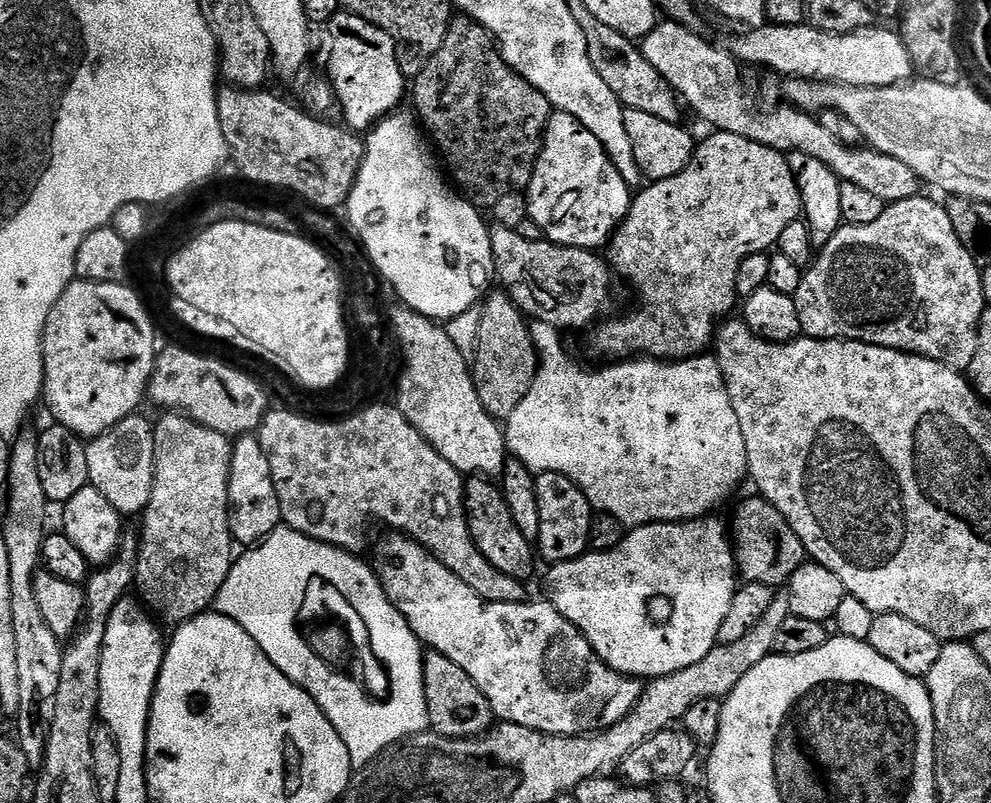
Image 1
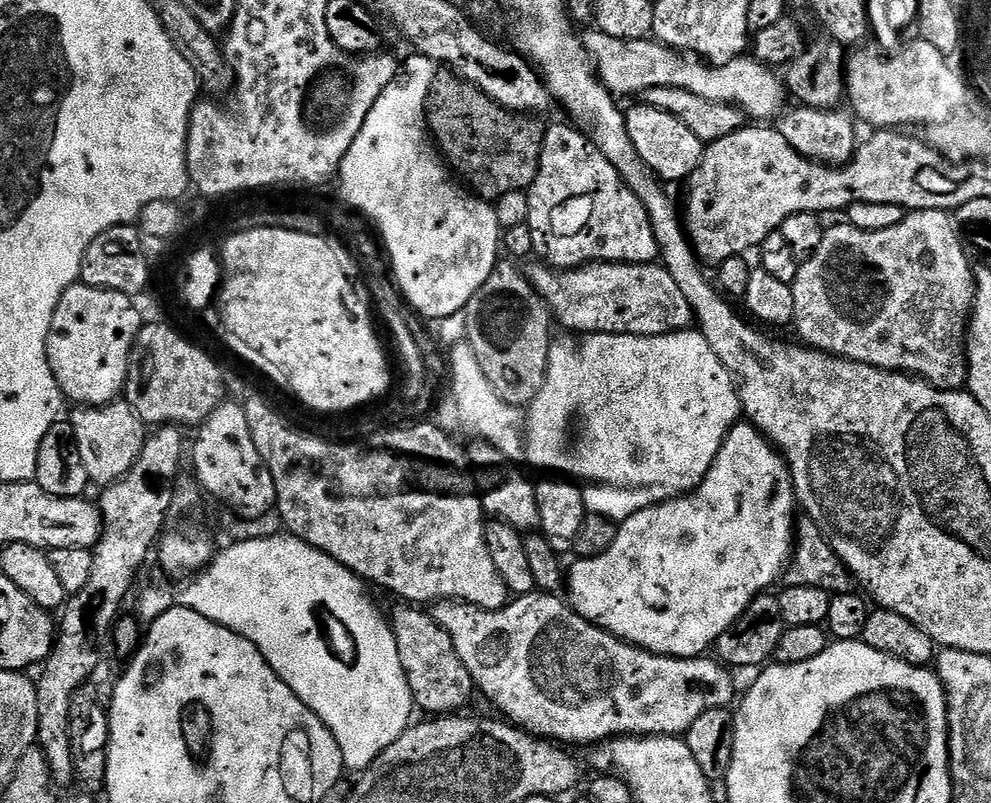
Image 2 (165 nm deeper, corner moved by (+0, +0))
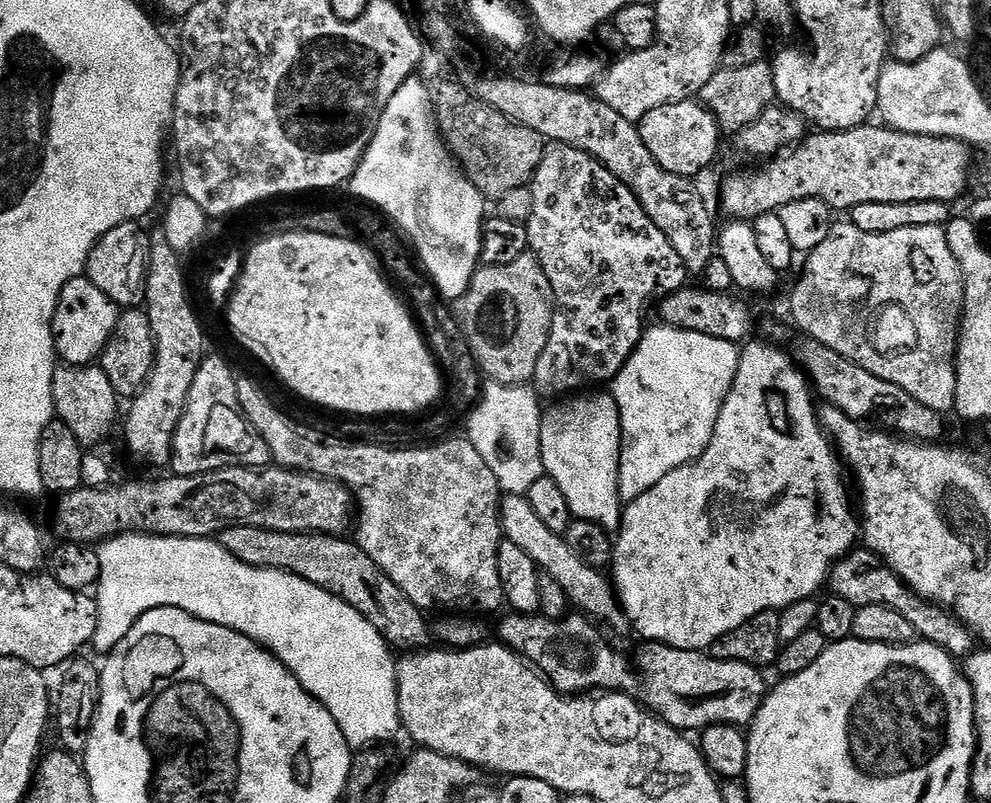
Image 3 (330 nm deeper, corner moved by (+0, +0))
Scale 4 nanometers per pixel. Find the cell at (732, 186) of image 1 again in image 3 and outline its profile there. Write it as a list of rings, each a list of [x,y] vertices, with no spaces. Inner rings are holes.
[[[869,122],[861,124],[859,128],[851,128],[845,132],[821,132],[819,130],[805,135],[799,144],[787,149],[779,156],[771,157],[761,168],[752,168],[749,172],[736,172],[733,176],[728,176],[724,180],[724,185],[720,188],[720,204],[724,207],[725,217],[728,220],[747,220],[749,222],[757,220],[762,214],[779,210],[790,202],[802,202],[802,198],[822,198],[822,202],[829,204],[834,210],[851,210],[854,206],[862,206],[862,202],[942,202],[948,204],[956,200],[964,192],[964,187],[968,184],[968,171],[972,168],[973,149],[969,145],[963,144],[961,140],[947,140],[941,136],[919,136],[918,134],[906,134],[896,132],[893,128],[879,126],[875,128],[875,123]]]

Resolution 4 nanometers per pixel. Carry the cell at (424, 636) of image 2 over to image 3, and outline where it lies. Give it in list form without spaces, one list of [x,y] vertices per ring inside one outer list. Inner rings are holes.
[[[238,526],[228,528],[219,533],[218,543],[224,547],[238,562],[246,562],[246,566],[255,568],[273,568],[294,574],[330,594],[334,594],[342,602],[354,606],[378,634],[393,649],[420,650],[430,640],[430,624],[427,624],[425,613],[351,539],[340,536],[321,536],[319,534],[290,534],[262,530],[258,526]]]

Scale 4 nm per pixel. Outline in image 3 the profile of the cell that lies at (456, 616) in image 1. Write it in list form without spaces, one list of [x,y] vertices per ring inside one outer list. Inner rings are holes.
[[[508,614],[500,624],[499,639],[529,664],[542,673],[545,680],[558,692],[565,694],[588,694],[591,688],[608,692],[631,693],[647,711],[664,720],[671,728],[703,730],[711,724],[751,725],[756,712],[762,706],[766,695],[765,673],[759,668],[742,662],[722,662],[707,651],[691,652],[671,648],[668,644],[645,643],[640,652],[640,680],[632,673],[632,664],[620,652],[615,652],[602,636],[597,625],[583,614],[569,614],[562,620],[551,620],[539,614]]]

